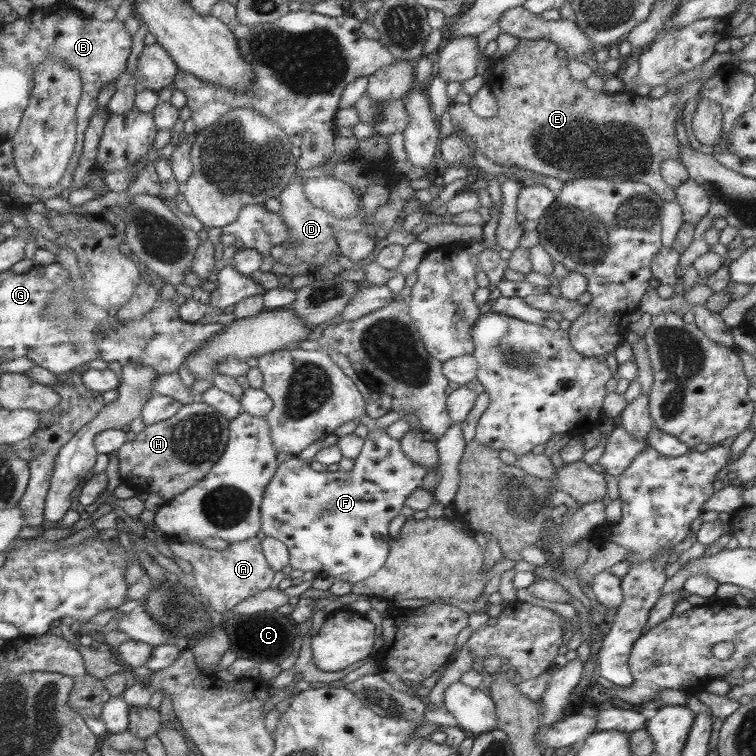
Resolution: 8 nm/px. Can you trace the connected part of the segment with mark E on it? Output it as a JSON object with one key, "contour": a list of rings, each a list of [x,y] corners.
{"contour":[[[548,38],[519,39],[509,54],[493,61],[491,66],[491,70],[501,78],[501,106],[495,116],[481,119],[468,104],[454,103],[448,108],[452,124],[457,124],[483,157],[495,165],[543,174],[563,183],[573,178],[643,183],[663,201],[675,202],[674,188],[667,186],[660,176],[660,164],[665,160],[679,160],[679,144],[674,134],[677,113],[683,112],[682,108],[690,98],[698,97],[698,90],[705,80],[683,85],[676,95],[666,92],[655,99],[625,90],[613,94],[595,93],[585,86],[584,80],[578,81],[569,75],[568,58],[558,58],[555,55],[557,48]]]}

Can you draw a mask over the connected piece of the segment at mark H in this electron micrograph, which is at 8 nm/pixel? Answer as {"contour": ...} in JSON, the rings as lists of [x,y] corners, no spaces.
{"contour":[[[202,401],[182,404],[173,416],[155,424],[148,424],[135,435],[133,441],[126,440],[115,451],[121,482],[129,484],[134,491],[157,493],[163,502],[170,501],[202,479],[211,466],[219,460],[228,441],[228,424],[228,418]]]}

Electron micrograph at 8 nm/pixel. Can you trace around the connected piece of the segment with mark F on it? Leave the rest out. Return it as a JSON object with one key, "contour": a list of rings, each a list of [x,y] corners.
{"contour":[[[383,428],[369,431],[351,470],[320,471],[309,467],[309,460],[293,455],[277,465],[274,475],[263,489],[260,504],[260,530],[263,536],[274,538],[288,550],[288,565],[292,569],[313,572],[315,576],[332,576],[352,585],[377,572],[388,555],[389,534],[387,526],[399,514],[405,498],[418,488],[426,468],[409,460],[396,438],[391,438]]]}

